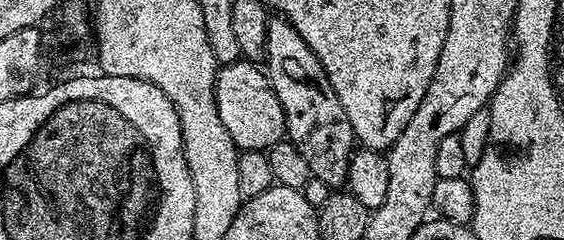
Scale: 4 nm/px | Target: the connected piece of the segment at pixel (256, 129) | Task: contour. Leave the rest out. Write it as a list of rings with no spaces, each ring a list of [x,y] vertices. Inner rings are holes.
[[[255,61],[229,62],[217,69],[216,103],[218,116],[222,116],[222,124],[226,124],[226,132],[230,132],[237,150],[267,151],[269,146],[285,141],[284,109],[278,104],[278,96],[274,96],[267,73]]]

